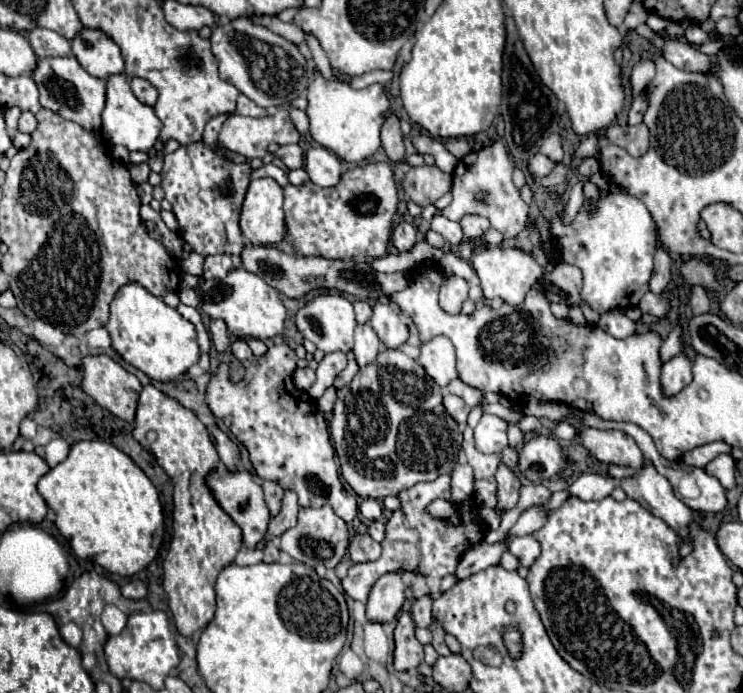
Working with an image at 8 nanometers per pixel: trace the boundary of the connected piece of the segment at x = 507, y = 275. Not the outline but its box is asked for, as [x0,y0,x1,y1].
[473,248,555,304]

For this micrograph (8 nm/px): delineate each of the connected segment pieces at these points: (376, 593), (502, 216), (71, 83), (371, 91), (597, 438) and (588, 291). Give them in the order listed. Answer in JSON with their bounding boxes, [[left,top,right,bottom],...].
[[367,574,407,624],[441,142,529,238],[31,56,105,130],[307,68,389,164],[579,428,647,470],[551,192,657,314]]

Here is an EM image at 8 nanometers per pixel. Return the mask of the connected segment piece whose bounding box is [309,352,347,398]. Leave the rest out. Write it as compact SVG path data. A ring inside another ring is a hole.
M331 352L331 354L325 354L325 358L319 362L319 368L317 368L317 380L315 384L309 388L309 394L313 398L319 398L331 384L333 384L333 378L347 366L347 356L343 352Z

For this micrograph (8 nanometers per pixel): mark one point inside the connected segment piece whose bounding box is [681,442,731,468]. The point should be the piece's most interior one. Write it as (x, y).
(701, 456)

